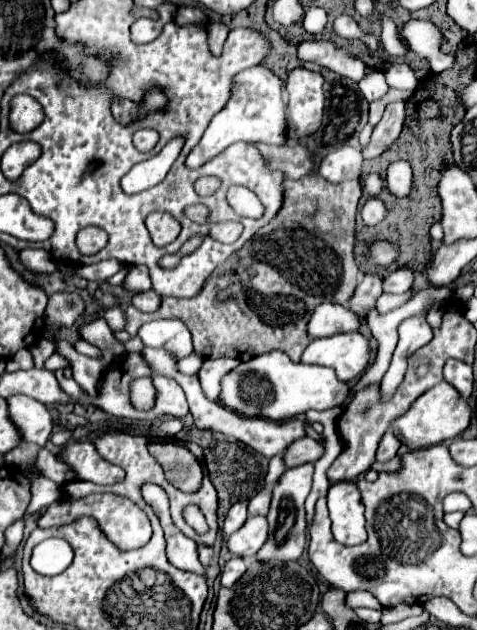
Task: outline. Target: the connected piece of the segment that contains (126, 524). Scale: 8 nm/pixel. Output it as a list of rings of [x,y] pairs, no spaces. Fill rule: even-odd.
[[[109,493],[107,495],[89,495],[89,497],[83,497],[83,501],[81,499],[75,503],[57,501],[51,505],[51,527],[72,523],[79,517],[93,517],[97,521],[99,529],[107,535],[107,539],[111,543],[115,543],[115,547],[119,547],[121,551],[139,549],[151,539],[151,525],[149,525],[147,515],[135,503],[131,503],[129,499],[119,497],[119,495],[109,495]]]

